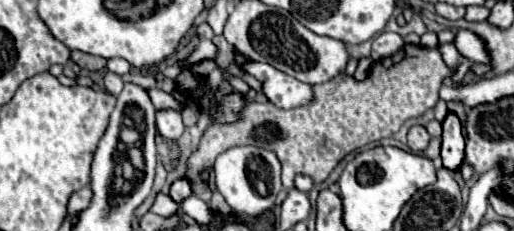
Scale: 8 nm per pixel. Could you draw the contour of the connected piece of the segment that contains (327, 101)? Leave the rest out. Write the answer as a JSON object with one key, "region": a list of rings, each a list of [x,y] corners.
{"region":[[[403,45],[395,55],[375,61],[363,81],[357,81],[353,75],[341,71],[331,81],[313,85],[313,101],[307,105],[281,109],[271,101],[251,101],[247,111],[243,111],[243,119],[239,119],[235,127],[207,127],[197,151],[193,151],[187,159],[187,171],[183,177],[191,183],[193,195],[209,201],[211,189],[209,183],[201,179],[201,173],[213,169],[219,153],[231,147],[257,145],[277,155],[283,169],[281,179],[287,189],[293,187],[297,173],[309,175],[315,183],[321,183],[353,149],[365,147],[371,141],[393,137],[405,121],[417,119],[427,109],[433,109],[439,101],[439,87],[443,79],[452,74],[453,70],[447,69],[441,57],[439,45],[431,49],[423,45]]]}

